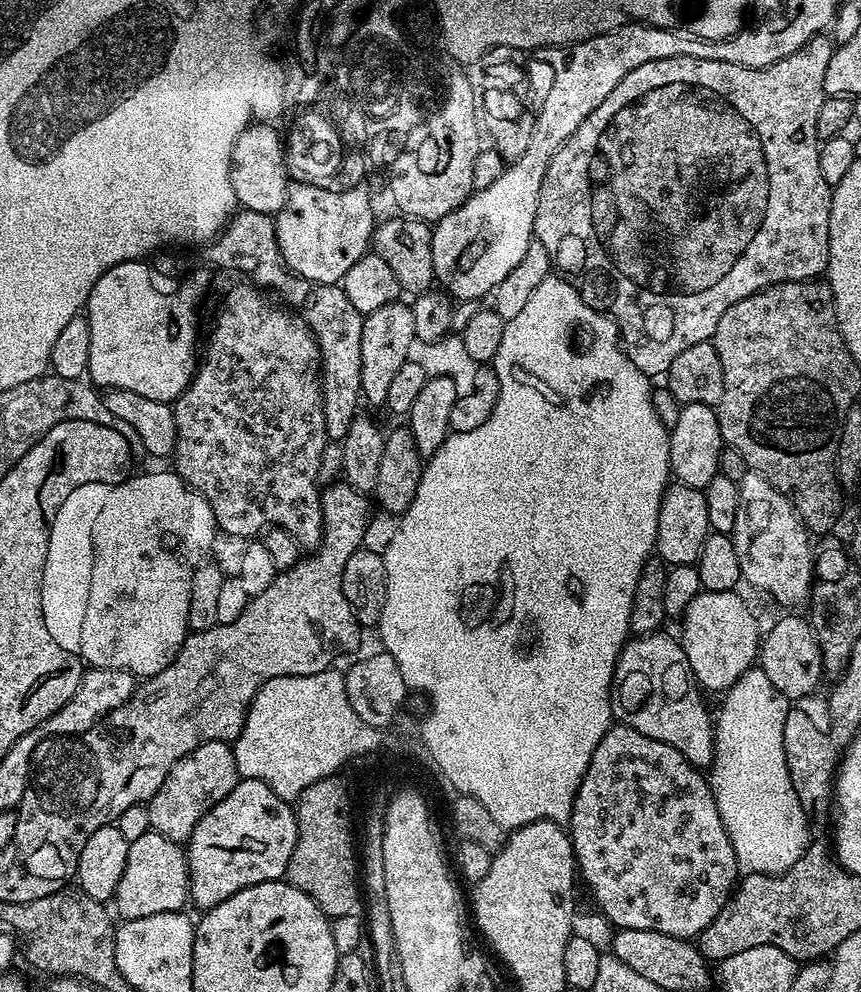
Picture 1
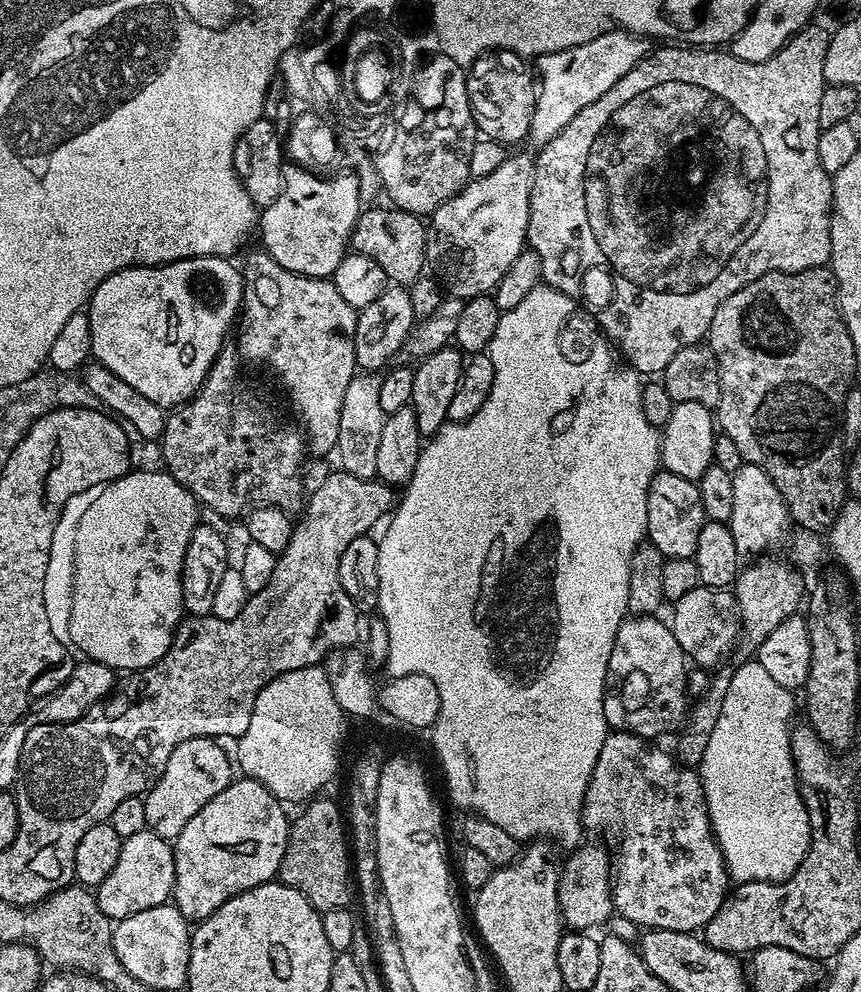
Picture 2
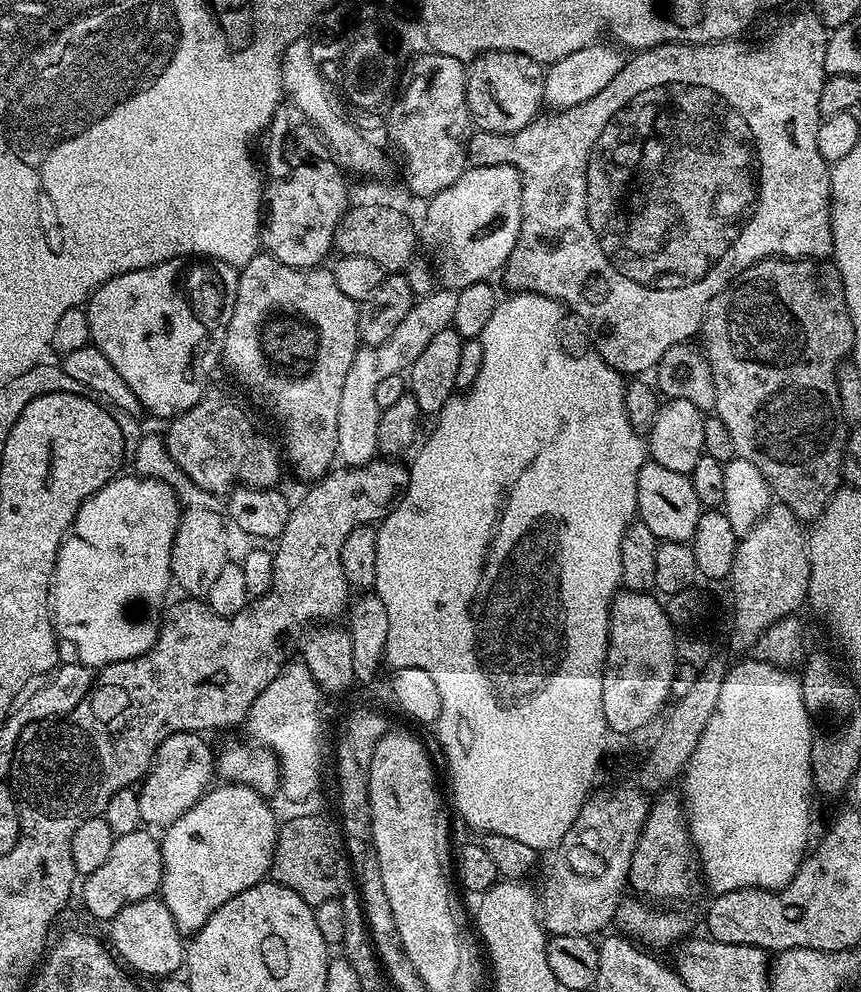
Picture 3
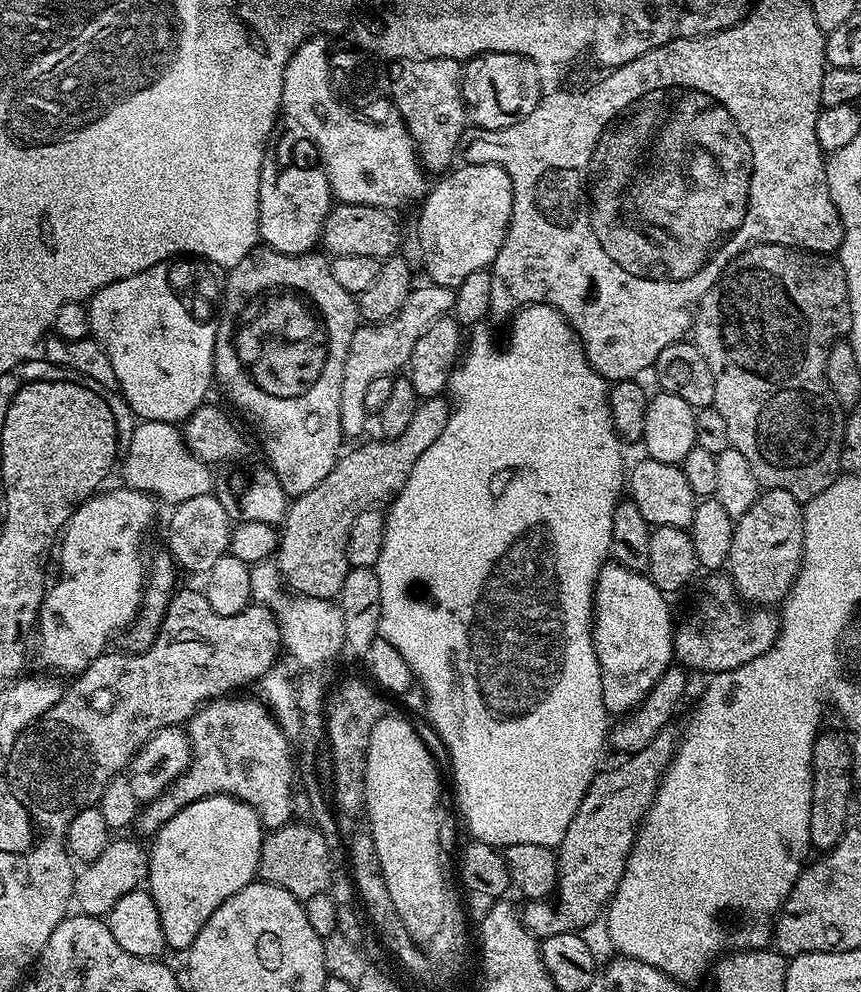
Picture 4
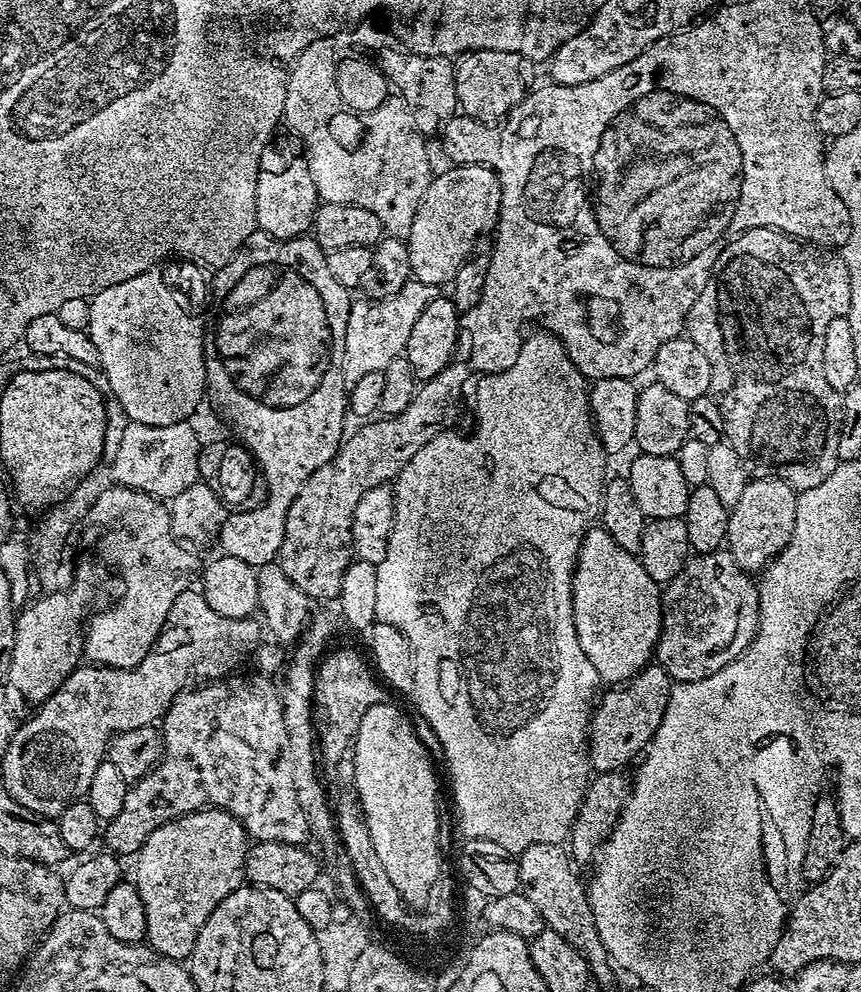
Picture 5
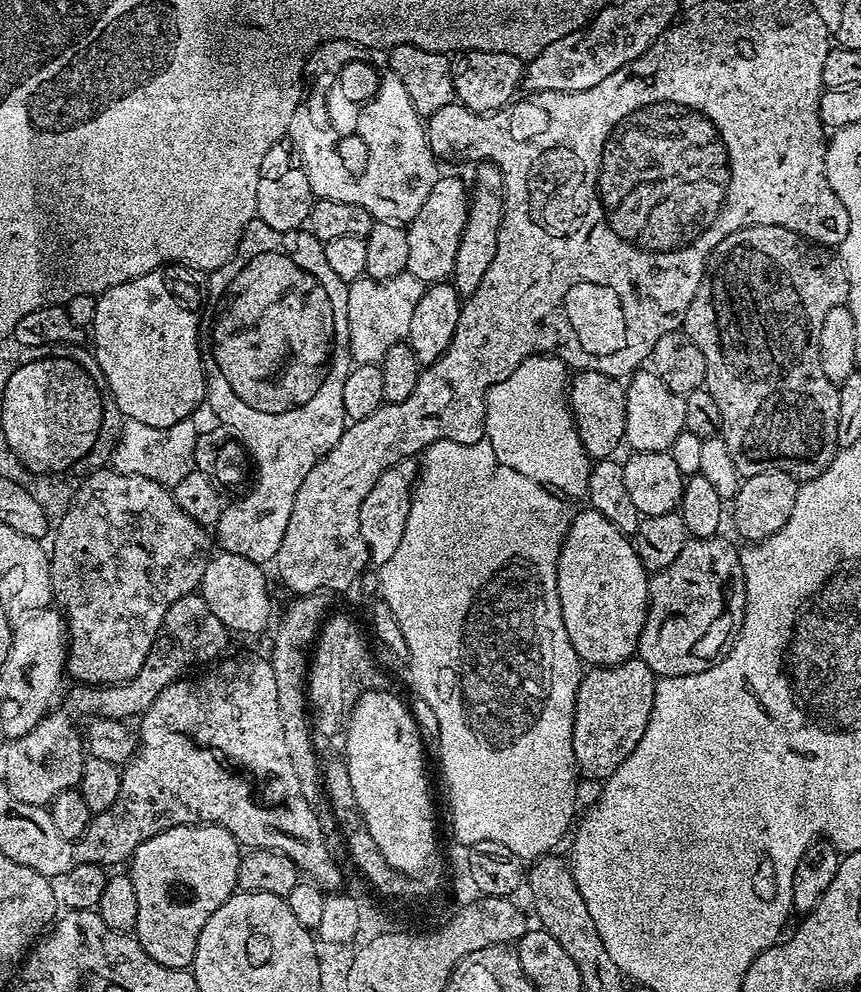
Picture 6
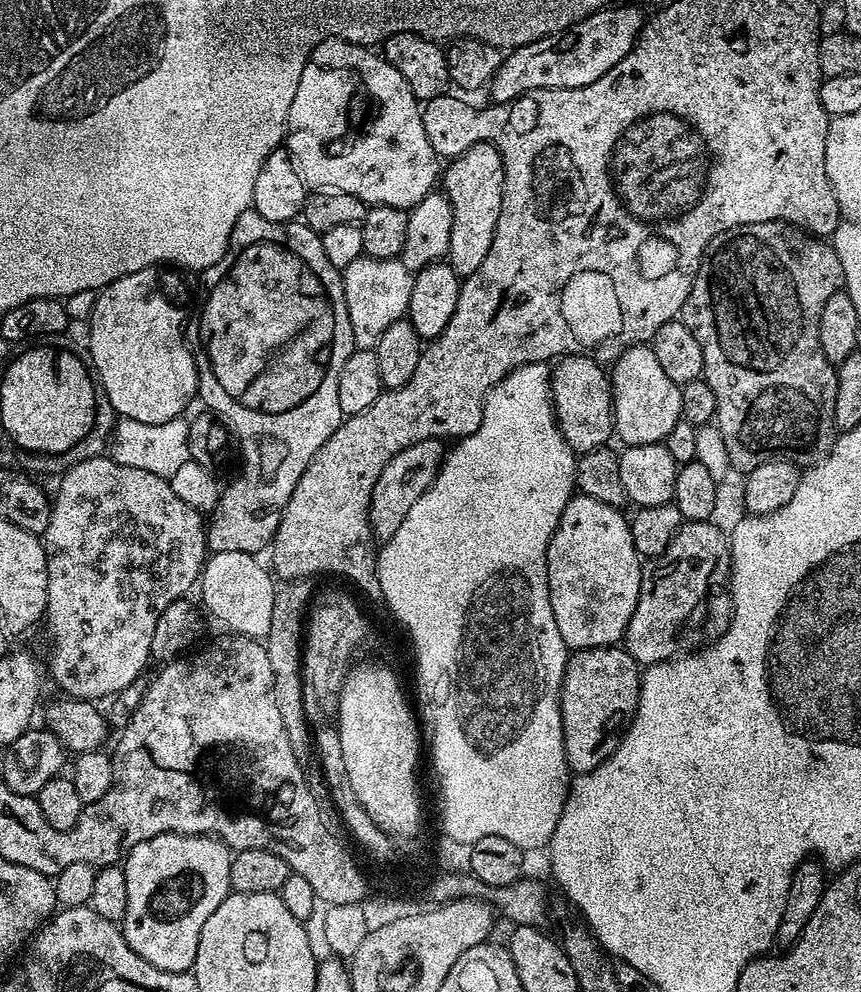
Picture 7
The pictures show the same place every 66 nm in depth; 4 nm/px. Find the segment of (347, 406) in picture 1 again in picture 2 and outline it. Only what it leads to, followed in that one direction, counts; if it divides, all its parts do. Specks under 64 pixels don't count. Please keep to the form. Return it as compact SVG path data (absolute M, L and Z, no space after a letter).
M263 250L253 251L252 254L256 260L251 256L246 260L252 268L246 264L242 268L244 291L242 319L239 321L239 324L241 323L239 355L243 359L245 356L252 364L269 364L280 375L293 406L300 411L299 423L302 425L307 447L324 456L327 452L331 453L338 442L338 426L342 418L342 400L346 398L346 386L350 386L350 382L358 375L354 354L357 309L352 308L350 302L342 298L342 294L338 294L331 279L303 276L286 270L278 266L278 262L272 264L274 260L272 256L264 260L268 253Z

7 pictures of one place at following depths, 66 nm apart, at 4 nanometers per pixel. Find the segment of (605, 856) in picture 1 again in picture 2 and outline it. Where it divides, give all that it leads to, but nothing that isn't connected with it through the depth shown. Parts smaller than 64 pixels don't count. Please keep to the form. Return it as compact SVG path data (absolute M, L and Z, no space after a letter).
M609 731L606 742L602 742L602 751L598 754L598 762L594 766L594 774L590 774L590 782L586 786L584 807L582 809L582 824L585 829L592 832L613 832L616 835L616 856L614 852L614 871L612 874L612 906L617 917L629 920L632 924L641 924L640 928L660 929L662 931L690 932L702 930L722 906L724 897L730 891L730 877L728 868L720 853L716 835L712 833L712 823L708 817L708 807L704 791L700 785L700 777L691 767L685 766L676 759L671 751L663 752L655 748L655 743L649 742L643 736L635 736L633 732Z

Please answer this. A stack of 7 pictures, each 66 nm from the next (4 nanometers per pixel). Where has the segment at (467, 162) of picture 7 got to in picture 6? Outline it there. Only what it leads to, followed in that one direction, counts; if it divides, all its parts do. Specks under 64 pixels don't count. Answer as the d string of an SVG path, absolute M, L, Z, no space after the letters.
M485 162L475 170L477 170L476 181L470 184L466 226L458 242L458 254L454 258L454 270L450 277L451 284L464 298L472 296L474 290L478 290L478 282L482 282L486 270L490 270L490 262L494 262L494 254L498 250L498 230L504 209L504 179L499 168L491 162Z

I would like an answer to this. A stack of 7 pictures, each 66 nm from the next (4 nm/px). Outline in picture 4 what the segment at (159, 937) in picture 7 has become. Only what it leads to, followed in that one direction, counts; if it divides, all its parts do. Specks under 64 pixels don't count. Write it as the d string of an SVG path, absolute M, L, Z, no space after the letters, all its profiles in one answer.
M207 796L198 802L188 804L174 818L170 818L160 831L155 833L152 852L147 853L147 891L151 892L158 906L158 918L162 922L164 943L169 949L187 950L198 938L198 930L206 926L210 914L226 902L238 890L257 879L260 871L260 851L266 835L260 823L260 816L249 804L235 800L233 796Z

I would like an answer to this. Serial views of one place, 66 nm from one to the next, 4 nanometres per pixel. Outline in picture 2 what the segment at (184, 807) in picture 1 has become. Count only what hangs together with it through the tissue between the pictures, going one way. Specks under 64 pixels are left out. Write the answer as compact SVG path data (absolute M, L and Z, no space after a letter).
M203 736L202 738L190 738L178 746L170 754L166 762L166 770L157 778L155 784L148 789L143 797L146 806L147 831L158 834L163 840L175 841L178 834L182 834L182 826L210 802L234 779L234 764L224 753L223 743L215 739Z

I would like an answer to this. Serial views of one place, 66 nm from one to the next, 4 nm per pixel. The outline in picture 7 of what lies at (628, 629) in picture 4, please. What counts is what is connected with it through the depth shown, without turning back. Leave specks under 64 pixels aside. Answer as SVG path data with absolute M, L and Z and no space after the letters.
M573 495L562 510L562 518L548 543L550 610L554 610L558 634L562 634L562 642L566 642L570 650L619 645L623 641L626 626L630 626L634 606L638 606L642 557L634 546L629 517L624 514L619 508L598 502L598 498Z

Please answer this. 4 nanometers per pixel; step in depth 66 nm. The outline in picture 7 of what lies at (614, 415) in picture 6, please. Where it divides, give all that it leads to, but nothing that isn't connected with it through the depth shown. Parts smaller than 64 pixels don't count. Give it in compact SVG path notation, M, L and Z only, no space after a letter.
M588 354L578 356L561 356L551 365L550 383L552 386L552 409L556 412L556 425L568 447L577 454L583 454L603 448L614 436L614 421L612 419L612 381L609 373L600 369L600 364Z

